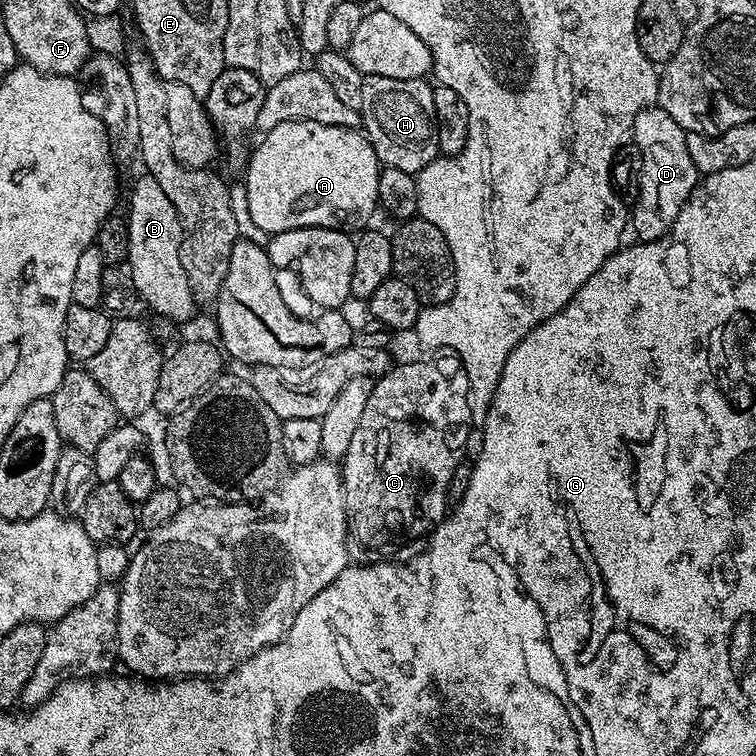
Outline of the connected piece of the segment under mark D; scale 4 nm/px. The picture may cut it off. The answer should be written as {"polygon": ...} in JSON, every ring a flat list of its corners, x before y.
{"polygon":[[649,106,643,108,634,118,632,123,631,143,638,146,642,154,642,178,640,179,640,189,638,198,630,208,630,228,636,231,635,239,643,242,645,240,657,240,672,230,682,206,690,198,690,194,696,189,698,183,698,173,694,166,694,161,690,158,690,150,686,150,686,138,688,133,666,110,659,106]]}

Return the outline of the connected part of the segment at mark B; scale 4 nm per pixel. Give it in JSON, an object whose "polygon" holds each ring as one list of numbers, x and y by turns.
{"polygon":[[147,174,132,184,132,194,128,198,128,259,126,267,134,278,137,297,144,300,160,316,168,320,188,320,198,311,186,270,182,270,180,239,182,226,174,202,166,198,162,186]]}

